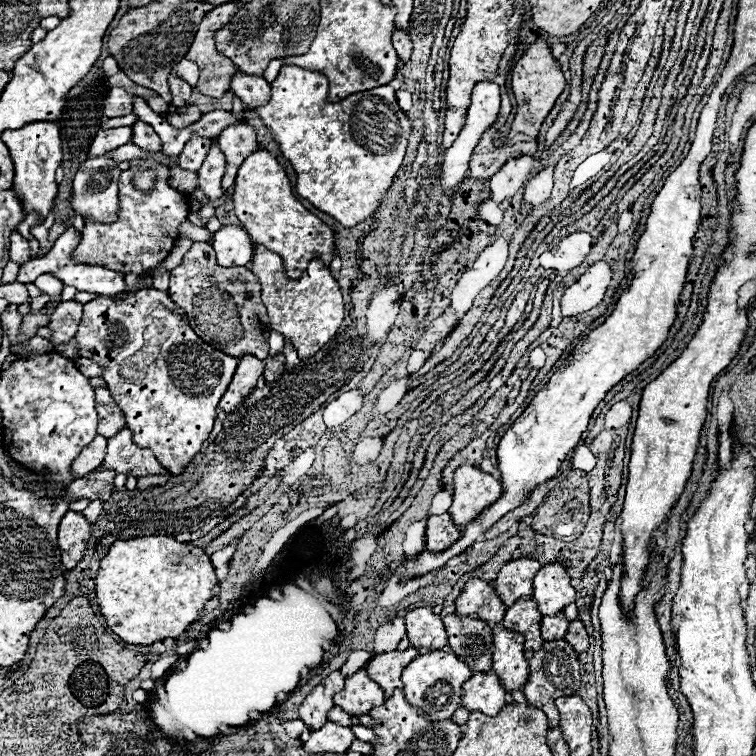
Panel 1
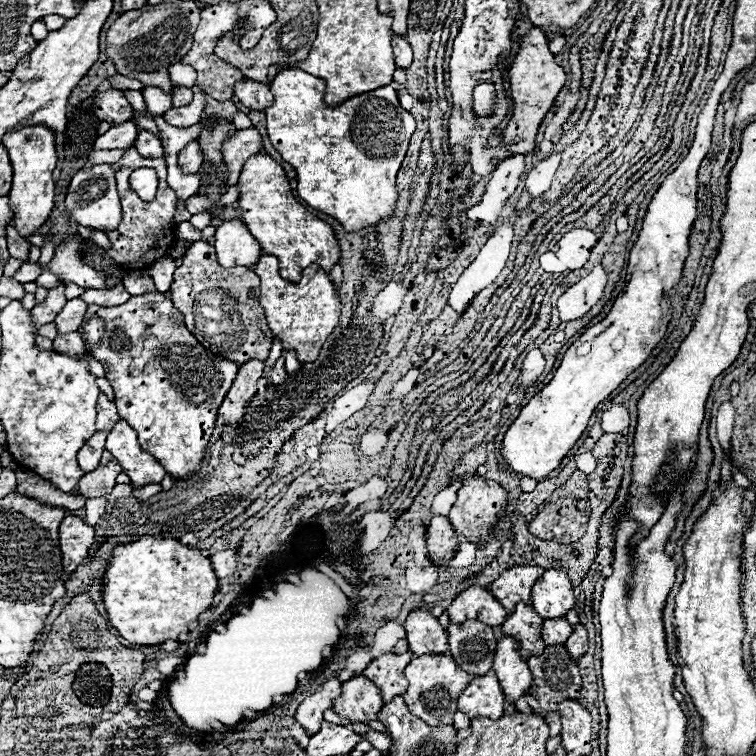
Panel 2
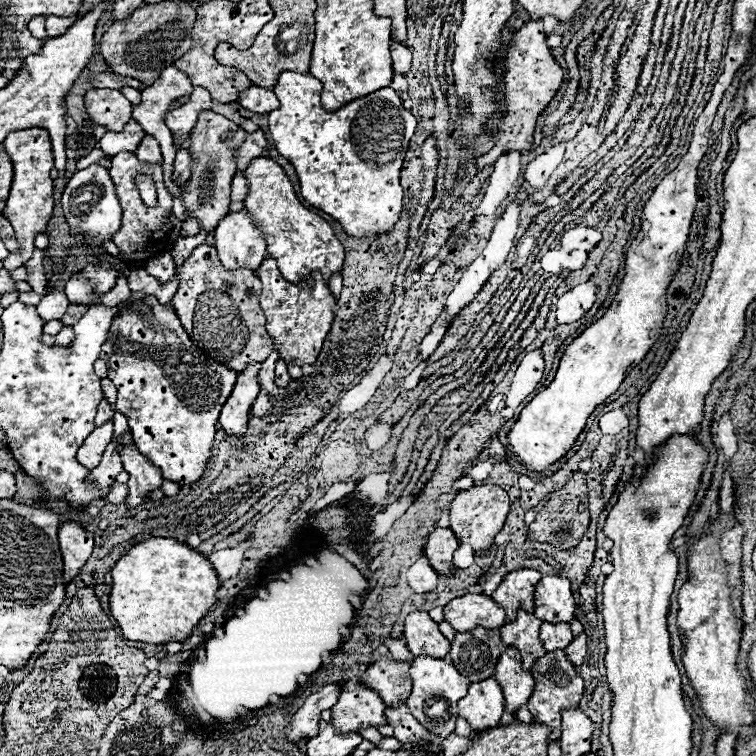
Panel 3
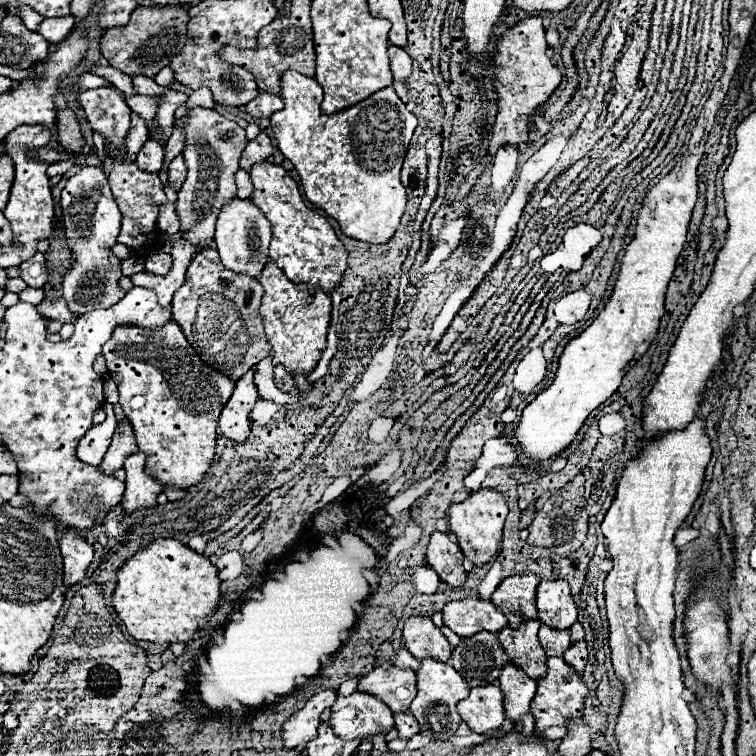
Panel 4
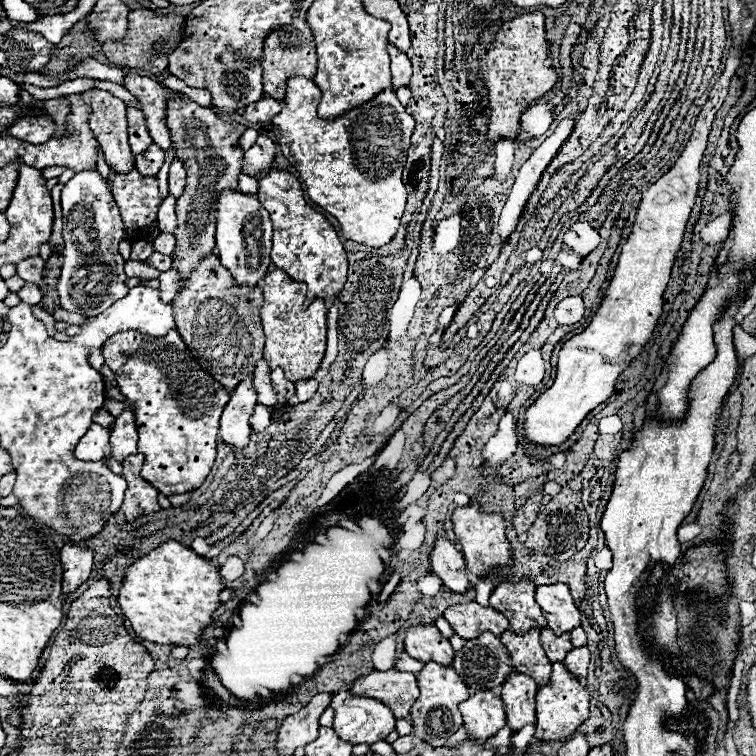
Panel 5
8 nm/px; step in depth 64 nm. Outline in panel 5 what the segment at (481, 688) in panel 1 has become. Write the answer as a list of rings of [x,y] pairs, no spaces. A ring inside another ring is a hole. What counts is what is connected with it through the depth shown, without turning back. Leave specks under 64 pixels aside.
[[[476,692],[466,702],[460,704],[460,712],[464,716],[464,728],[468,732],[468,740],[484,744],[498,730],[506,726],[506,710],[502,698],[492,692]]]

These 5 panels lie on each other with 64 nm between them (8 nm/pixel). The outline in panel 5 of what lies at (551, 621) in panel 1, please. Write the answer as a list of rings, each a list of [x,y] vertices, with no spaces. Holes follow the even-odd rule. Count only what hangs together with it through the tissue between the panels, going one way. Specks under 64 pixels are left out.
[[[544,628],[544,630],[540,630],[540,642],[542,642],[544,652],[550,658],[550,662],[562,662],[566,658],[566,654],[572,650],[570,632],[556,636],[550,628]]]

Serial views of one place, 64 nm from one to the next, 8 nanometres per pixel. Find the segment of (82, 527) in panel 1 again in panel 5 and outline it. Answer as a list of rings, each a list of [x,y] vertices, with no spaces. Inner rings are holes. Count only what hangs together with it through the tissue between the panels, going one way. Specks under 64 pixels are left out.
[[[66,542],[60,552],[60,560],[62,560],[62,570],[64,570],[62,572],[62,576],[64,576],[62,592],[72,594],[90,578],[92,552],[74,542]]]

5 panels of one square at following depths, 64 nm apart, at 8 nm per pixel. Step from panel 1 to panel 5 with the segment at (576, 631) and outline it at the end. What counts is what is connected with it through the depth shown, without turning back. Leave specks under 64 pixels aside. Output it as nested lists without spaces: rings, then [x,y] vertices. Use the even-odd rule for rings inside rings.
[[[574,648],[572,652],[568,652],[564,666],[570,674],[574,674],[576,680],[582,680],[588,674],[588,660],[590,660],[588,648]]]

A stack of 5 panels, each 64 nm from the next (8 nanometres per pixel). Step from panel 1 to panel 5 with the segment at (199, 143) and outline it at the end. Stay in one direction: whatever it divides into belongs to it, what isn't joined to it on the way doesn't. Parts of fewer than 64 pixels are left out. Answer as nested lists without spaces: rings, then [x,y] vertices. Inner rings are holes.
[[[174,160],[172,166],[170,166],[170,176],[168,176],[168,190],[170,190],[170,196],[178,198],[180,192],[184,190],[186,186],[186,168],[182,166],[180,160]]]

